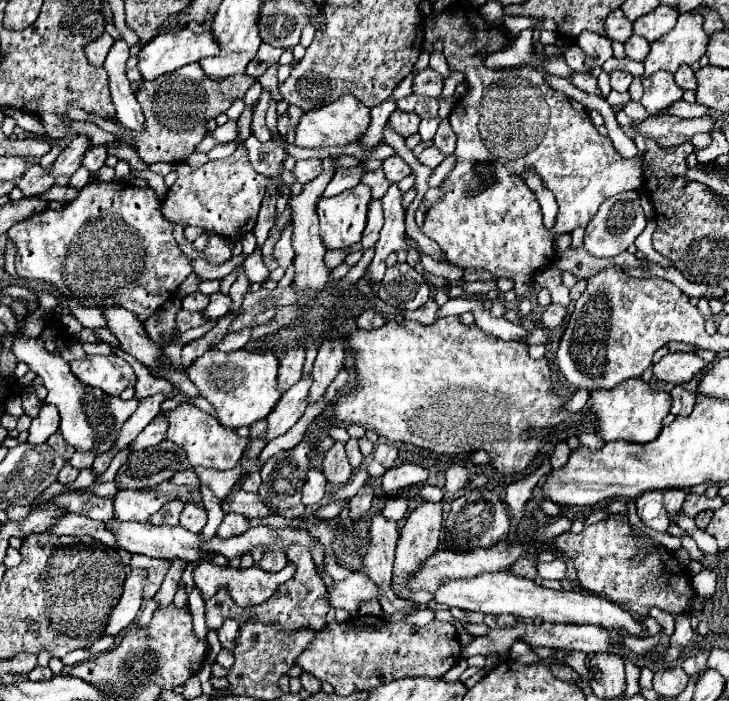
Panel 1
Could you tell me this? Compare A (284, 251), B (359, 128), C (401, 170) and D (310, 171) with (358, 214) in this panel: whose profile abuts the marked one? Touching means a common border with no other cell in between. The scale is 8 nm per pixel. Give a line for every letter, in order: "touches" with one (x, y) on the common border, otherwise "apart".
A: apart
B: apart
C: apart
D: apart

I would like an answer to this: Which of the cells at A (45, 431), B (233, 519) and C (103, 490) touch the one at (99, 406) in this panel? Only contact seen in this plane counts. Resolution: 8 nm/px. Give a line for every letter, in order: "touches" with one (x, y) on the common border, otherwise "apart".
A: touches (57, 411)
B: apart
C: apart

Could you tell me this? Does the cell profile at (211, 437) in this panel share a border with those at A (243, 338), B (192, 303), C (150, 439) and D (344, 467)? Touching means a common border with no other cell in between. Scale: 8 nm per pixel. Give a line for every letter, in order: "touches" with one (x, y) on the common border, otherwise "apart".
A: apart
B: apart
C: touches (167, 424)
D: apart

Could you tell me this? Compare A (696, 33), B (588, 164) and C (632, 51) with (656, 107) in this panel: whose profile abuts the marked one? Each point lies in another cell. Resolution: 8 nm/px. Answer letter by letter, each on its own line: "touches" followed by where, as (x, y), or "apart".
A: touches (655, 72)
B: apart
C: apart

